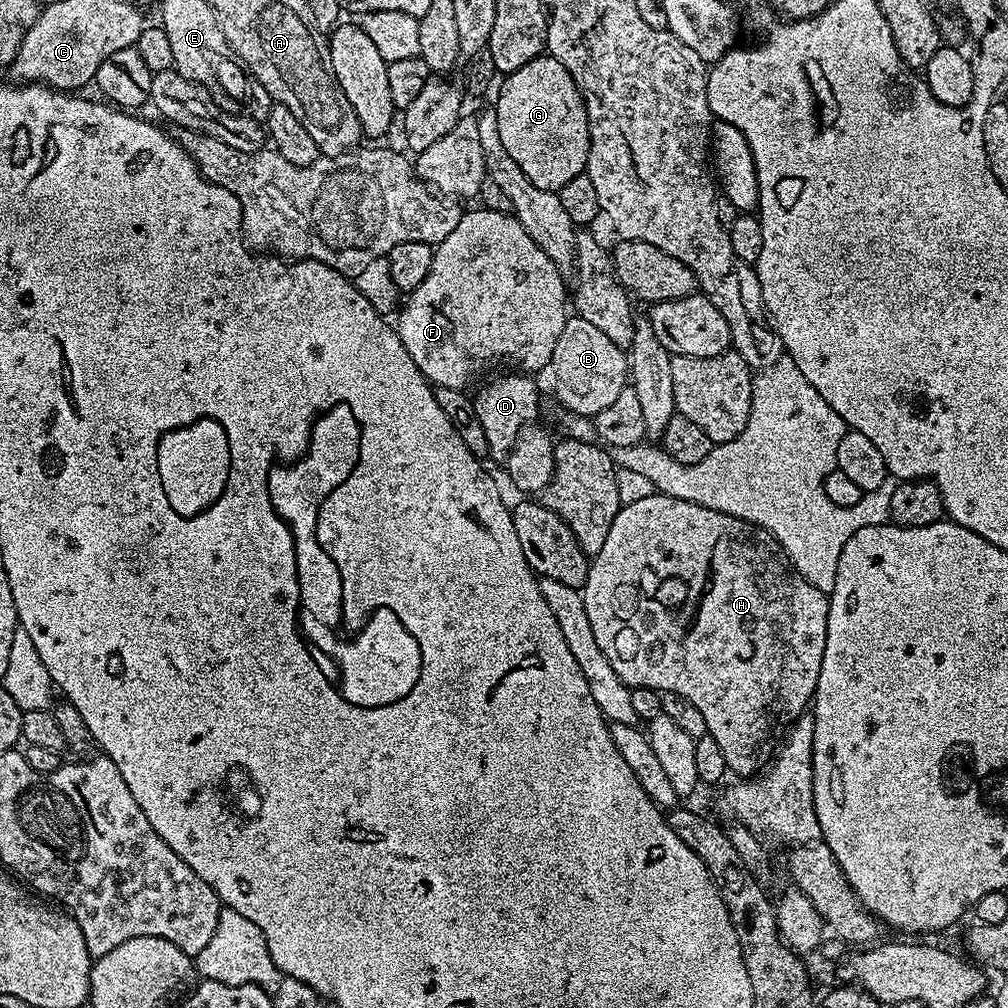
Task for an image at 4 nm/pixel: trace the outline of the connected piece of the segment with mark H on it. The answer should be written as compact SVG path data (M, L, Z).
M655 494L638 502L630 502L620 507L614 518L614 526L610 526L610 534L606 534L602 550L591 557L582 591L594 638L602 654L606 654L606 662L614 666L614 674L618 674L618 678L622 678L622 682L630 689L649 688L659 693L682 694L682 698L686 698L686 702L690 702L702 714L707 736L718 742L722 758L726 758L726 766L733 777L751 778L757 775L774 755L772 735L776 732L776 724L780 730L787 729L792 721L805 715L812 703L818 686L818 674L822 670L822 654L826 654L829 593L810 586L806 578L790 567L776 539L765 528L747 524L730 514L722 514L694 502L686 502L682 498Z

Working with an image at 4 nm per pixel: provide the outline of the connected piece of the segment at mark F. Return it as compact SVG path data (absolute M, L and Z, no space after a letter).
M483 206L477 207L477 209L477 212L465 211L461 215L458 226L454 226L453 232L441 244L435 245L430 262L430 274L426 274L422 286L407 293L402 307L395 317L397 320L394 320L396 333L400 336L402 346L406 346L406 354L410 354L410 358L414 358L414 366L418 366L418 370L422 370L422 374L429 384L436 388L467 389L469 387L467 384L483 368L500 367L500 370L519 370L524 374L537 374L536 372L542 371L543 368L545 371L551 365L554 346L558 343L558 334L562 334L562 326L569 318L569 313L564 312L564 280L560 277L563 275L559 266L536 245L534 238L530 238L530 234L526 234L526 230L516 221L515 216L507 212L492 212Z

